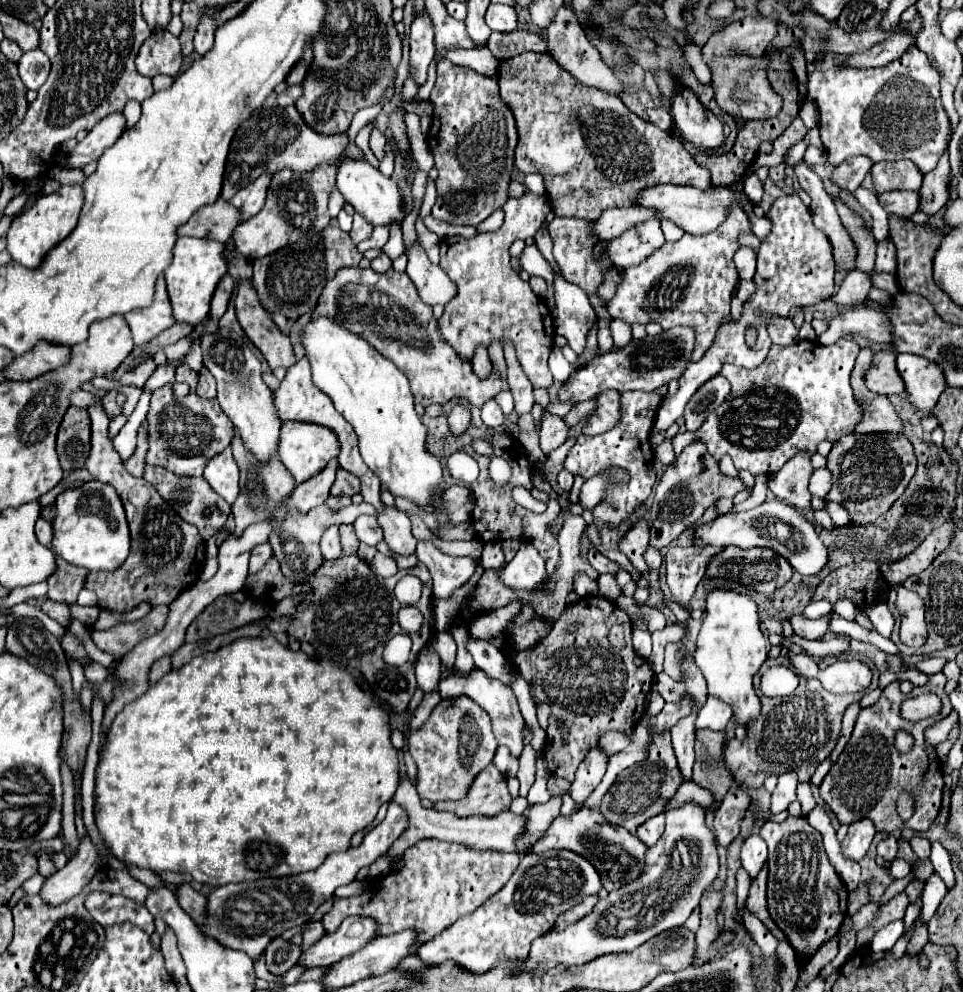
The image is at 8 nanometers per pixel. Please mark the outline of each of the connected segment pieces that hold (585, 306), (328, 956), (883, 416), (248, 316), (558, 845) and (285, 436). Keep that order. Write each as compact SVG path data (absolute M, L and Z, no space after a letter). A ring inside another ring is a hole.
M562 276L554 280L556 310L554 310L554 332L564 336L577 355L586 346L586 336L596 324L596 312L588 302L588 296L578 286L564 282Z
M346 918L336 934L326 934L316 944L302 950L298 964L302 968L330 966L332 962L338 962L340 958L352 954L352 950L360 950L360 946L368 944L368 940L372 940L374 936L376 922L372 922L370 918Z
M860 348L850 382L854 390L856 402L862 406L862 418L854 426L852 434L868 434L868 432L900 432L902 422L898 414L894 412L894 406L888 402L886 396L872 394L864 386L864 370L872 362L872 350L870 348Z
M240 282L234 304L242 330L246 332L250 342L264 354L270 368L290 368L296 362L290 338L276 328L250 282Z
M582 808L576 814L570 816L558 816L556 822L548 828L548 834L536 842L536 850L532 852L546 852L546 850L572 850L580 856L584 856L600 874L602 886L610 892L620 888L626 882L632 882L640 876L640 870L644 868L644 854L646 846L640 844L640 840L622 826L612 826L602 818L602 814L596 808Z
M284 422L280 428L280 438L278 438L278 458L280 462L288 468L288 472L294 476L294 480L300 484L314 474L318 474L330 458L338 456L338 446L336 446L336 436L326 428L326 426L316 426L308 422Z

